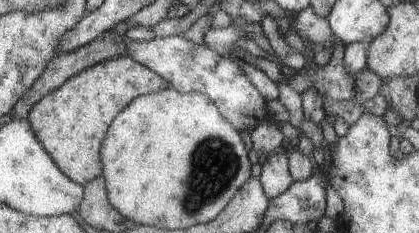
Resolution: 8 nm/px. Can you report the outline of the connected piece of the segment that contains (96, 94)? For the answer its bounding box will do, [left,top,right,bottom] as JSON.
[27,58,169,185]

